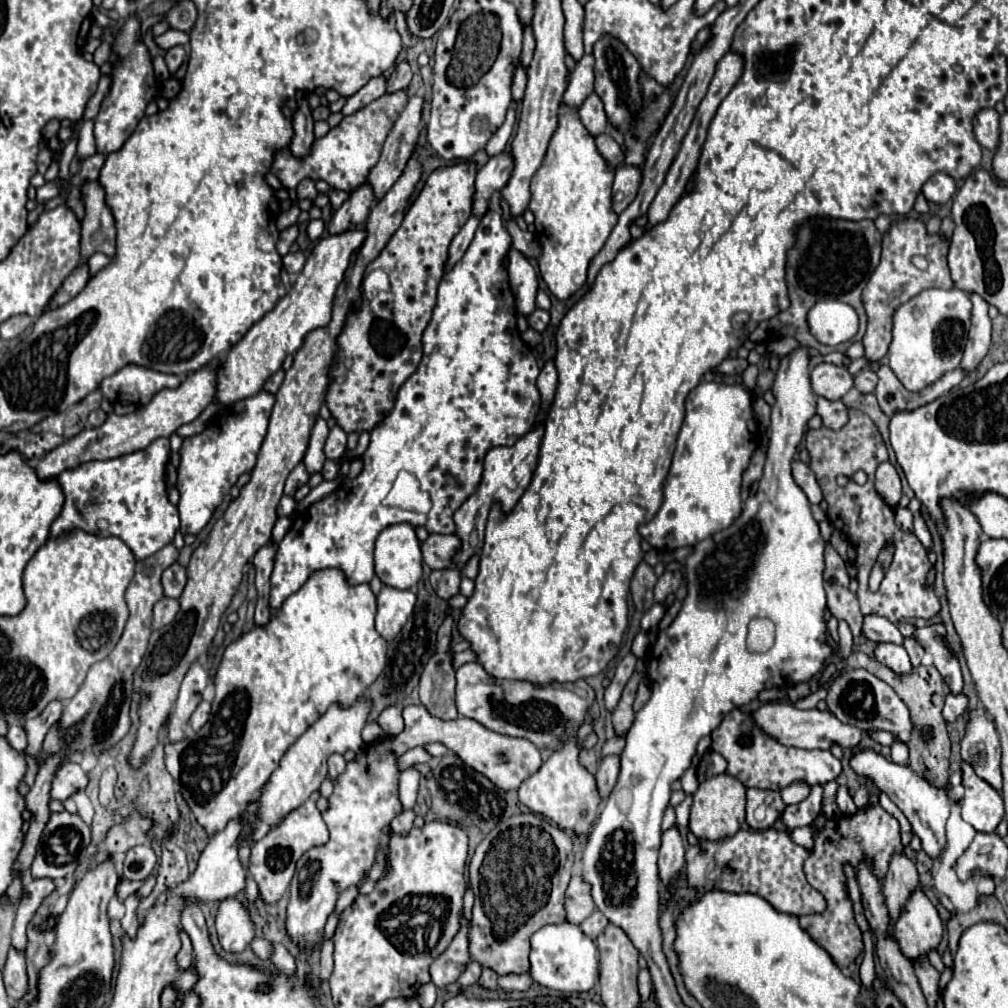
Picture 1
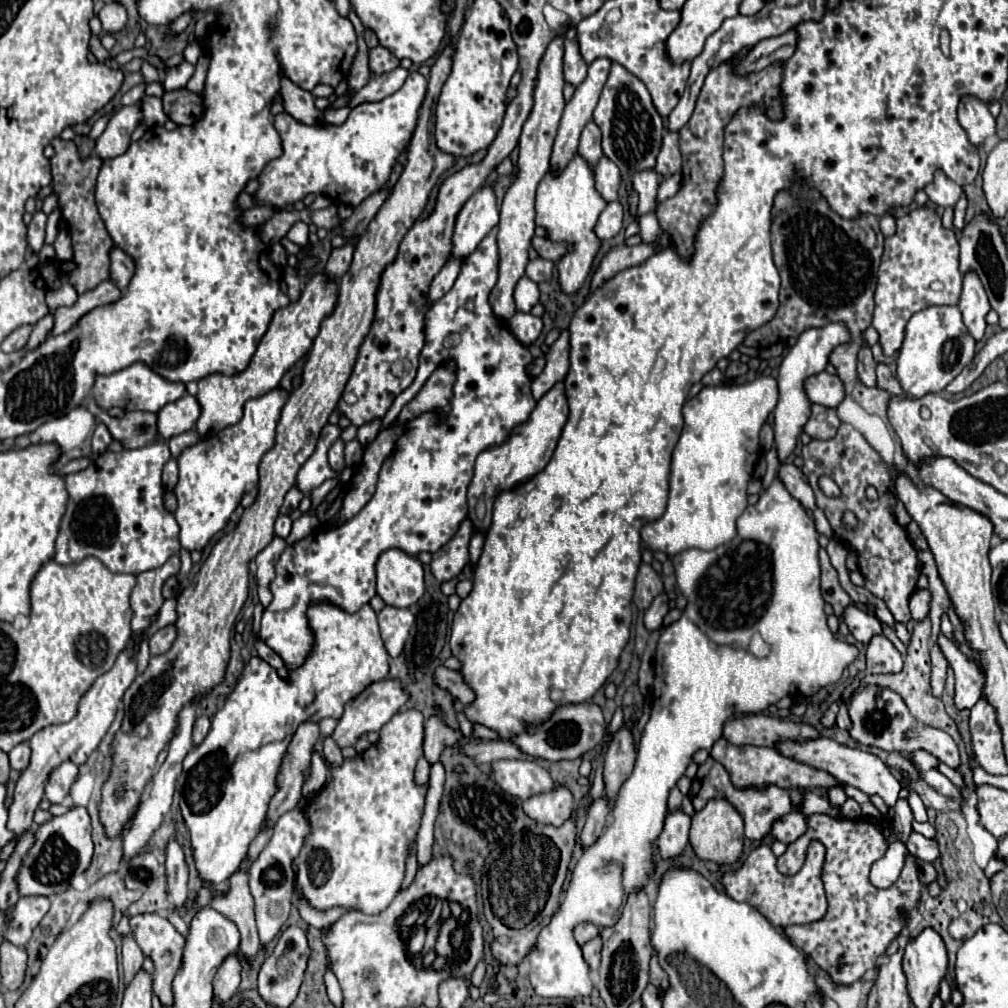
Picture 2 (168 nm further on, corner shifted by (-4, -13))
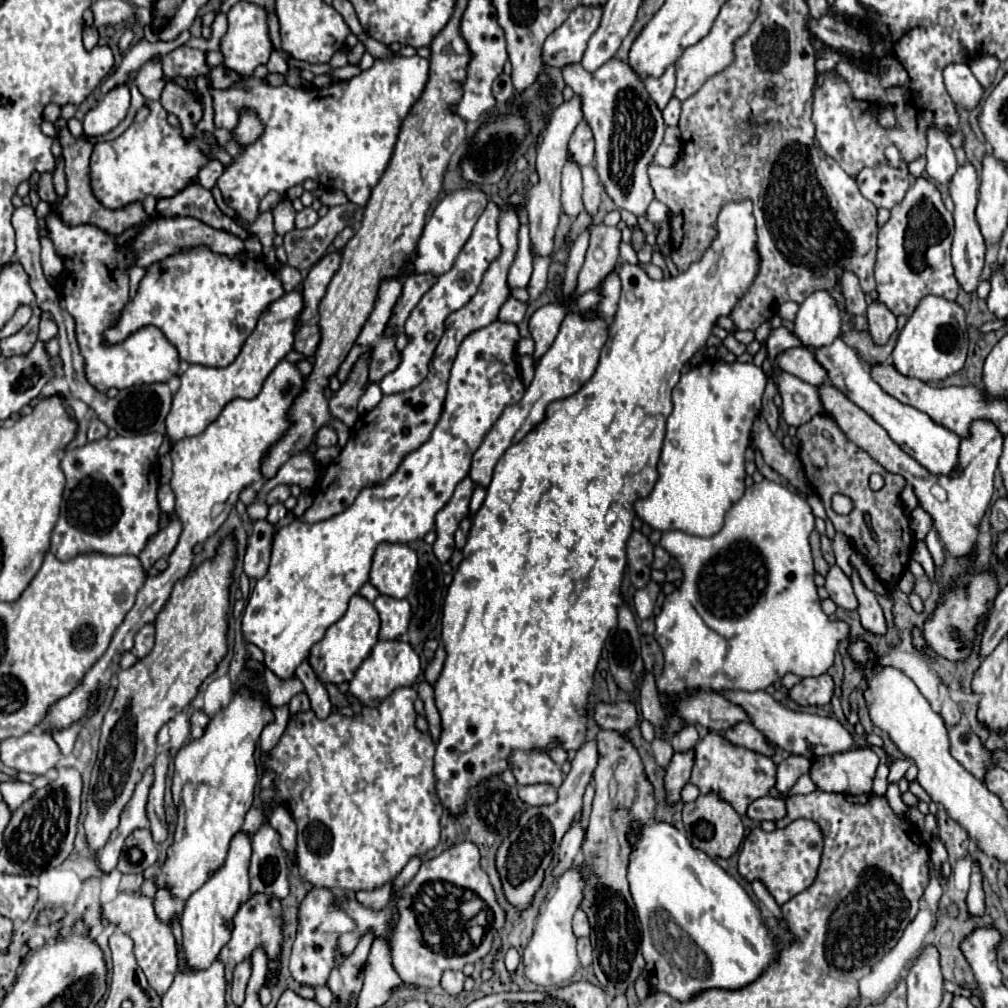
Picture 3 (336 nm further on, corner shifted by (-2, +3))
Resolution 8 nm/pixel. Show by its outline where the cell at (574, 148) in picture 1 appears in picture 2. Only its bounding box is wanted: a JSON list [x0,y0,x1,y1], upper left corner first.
[536,156,606,292]

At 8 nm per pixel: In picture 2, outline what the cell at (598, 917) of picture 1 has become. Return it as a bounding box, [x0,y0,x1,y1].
[582,936,602,972]

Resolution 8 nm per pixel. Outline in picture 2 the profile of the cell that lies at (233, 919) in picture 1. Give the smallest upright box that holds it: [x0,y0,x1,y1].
[212,954,242,1006]

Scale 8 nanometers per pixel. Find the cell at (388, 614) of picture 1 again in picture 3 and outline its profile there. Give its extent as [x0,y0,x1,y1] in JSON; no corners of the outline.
[374,596,410,640]

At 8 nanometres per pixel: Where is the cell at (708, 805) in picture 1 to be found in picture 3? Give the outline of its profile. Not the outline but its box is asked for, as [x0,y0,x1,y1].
[682,792,744,858]

